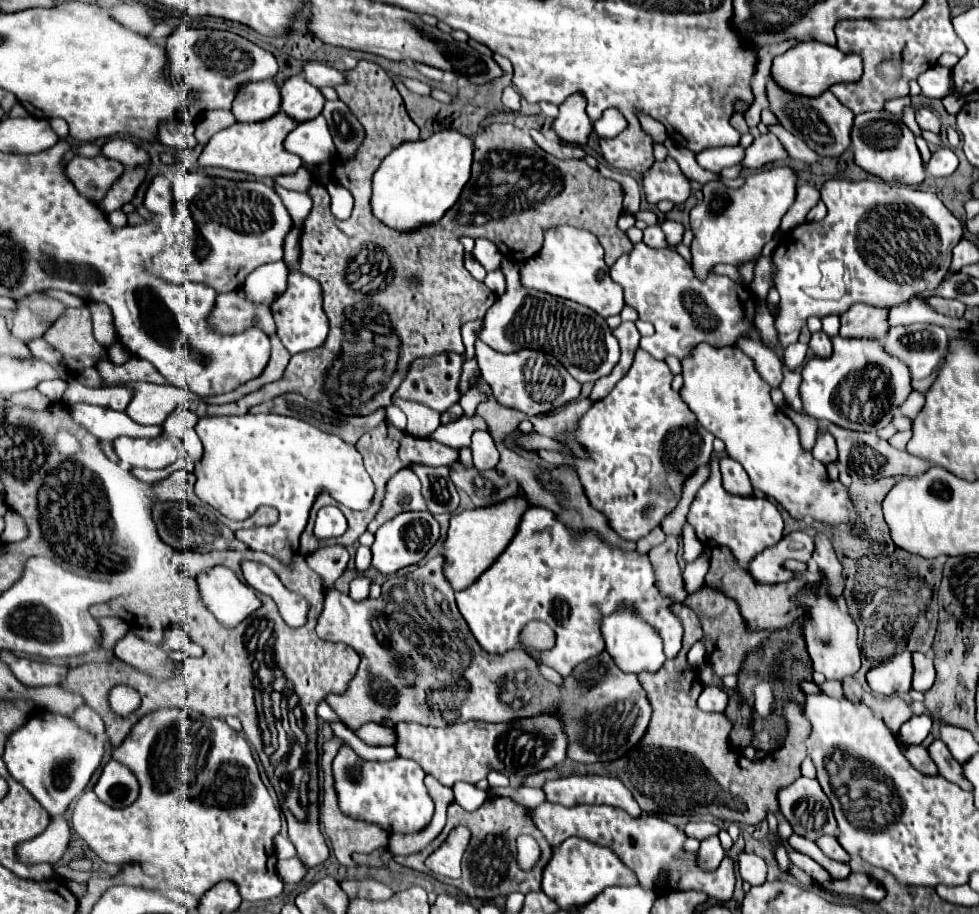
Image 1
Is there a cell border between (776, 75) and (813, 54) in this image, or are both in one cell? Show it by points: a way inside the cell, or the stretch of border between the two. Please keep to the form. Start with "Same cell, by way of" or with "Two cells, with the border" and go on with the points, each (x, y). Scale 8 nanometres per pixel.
Same cell, by way of (794, 55)

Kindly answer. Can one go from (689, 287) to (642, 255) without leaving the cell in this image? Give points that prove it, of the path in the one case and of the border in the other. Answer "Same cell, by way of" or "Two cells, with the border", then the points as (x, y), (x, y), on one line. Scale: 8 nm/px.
Same cell, by way of (663, 276)

